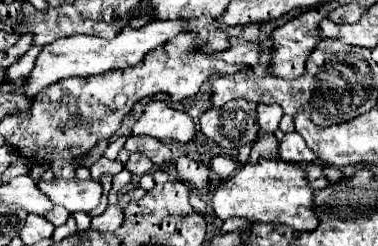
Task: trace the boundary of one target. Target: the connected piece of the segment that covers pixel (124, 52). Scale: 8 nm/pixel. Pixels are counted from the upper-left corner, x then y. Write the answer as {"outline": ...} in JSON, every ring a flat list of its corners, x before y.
{"outline":[[156,20,138,30,126,26,112,40,98,38,98,36,74,36,74,38,56,40,44,46,42,52,38,54,32,74,24,86,24,94,28,98,34,98,42,88,70,76,94,76,94,74,104,74,118,68,130,68,134,64,140,64,148,52,164,46,168,40,172,40,174,36,186,30,188,30,188,20]]}

